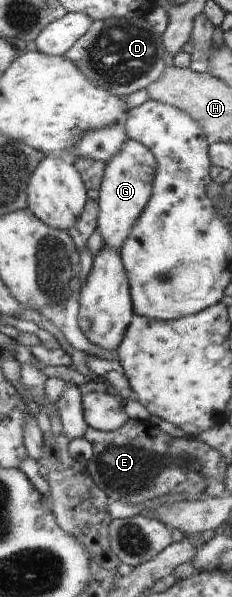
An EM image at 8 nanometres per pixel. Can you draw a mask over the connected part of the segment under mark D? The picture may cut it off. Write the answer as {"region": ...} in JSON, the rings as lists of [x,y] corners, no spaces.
{"region":[[[140,16],[92,21],[88,32],[78,38],[63,56],[74,62],[76,68],[80,68],[80,72],[96,86],[114,96],[126,97],[148,88],[162,76],[166,68],[162,59],[164,53],[162,36],[156,34],[144,16]]]}

